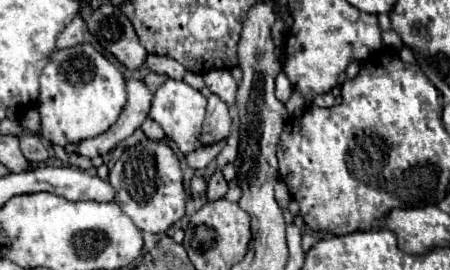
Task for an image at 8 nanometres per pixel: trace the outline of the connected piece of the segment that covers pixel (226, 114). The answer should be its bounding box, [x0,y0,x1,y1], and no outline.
[200,95,232,145]

